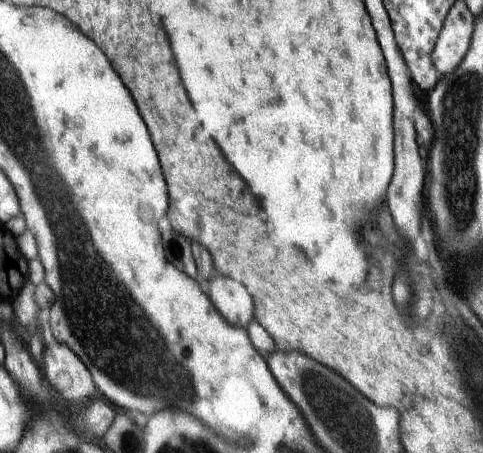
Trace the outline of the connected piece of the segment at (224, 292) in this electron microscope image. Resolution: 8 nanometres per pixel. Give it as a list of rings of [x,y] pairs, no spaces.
[[[214,276],[206,282],[206,292],[228,324],[244,330],[248,328],[248,322],[254,318],[254,306],[250,294],[240,282],[234,282],[228,276]]]

